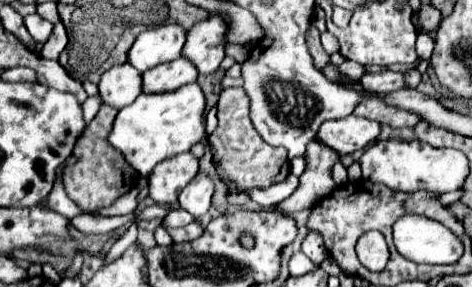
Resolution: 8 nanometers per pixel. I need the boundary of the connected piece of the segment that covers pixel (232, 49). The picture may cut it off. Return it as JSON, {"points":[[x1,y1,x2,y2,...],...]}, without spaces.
{"points":[[226,45,226,55,230,55,230,57,234,57,236,59,236,63,244,63,246,59,248,59,248,49,244,49,242,45]]}

